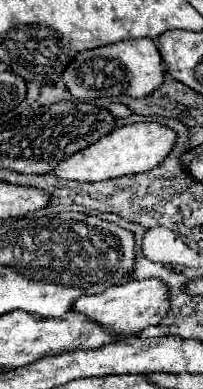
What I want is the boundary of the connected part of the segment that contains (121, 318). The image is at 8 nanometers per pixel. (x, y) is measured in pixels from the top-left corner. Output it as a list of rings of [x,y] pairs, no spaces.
[[[156,278],[128,280],[122,286],[112,286],[112,288],[104,290],[102,294],[80,296],[80,300],[76,300],[76,304],[74,304],[74,310],[108,326],[114,332],[140,334],[144,328],[162,322],[164,314],[170,308],[170,296],[172,296],[172,288],[162,280],[156,280]]]

